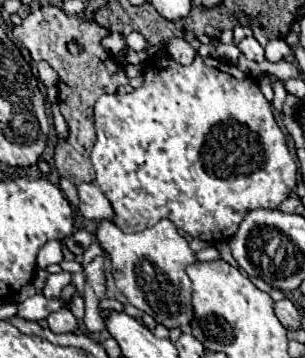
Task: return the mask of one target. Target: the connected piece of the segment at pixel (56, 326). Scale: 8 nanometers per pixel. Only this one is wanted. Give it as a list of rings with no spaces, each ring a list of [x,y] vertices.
[[[62,308],[60,312],[52,312],[48,316],[48,326],[54,334],[64,334],[64,332],[76,332],[78,330],[78,320],[68,308]]]

